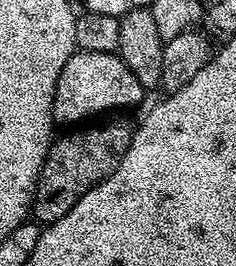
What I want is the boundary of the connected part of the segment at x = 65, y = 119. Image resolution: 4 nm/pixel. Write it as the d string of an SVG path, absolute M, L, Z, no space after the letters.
M77 50L66 62L66 66L62 66L62 74L58 74L52 118L57 125L76 126L87 121L84 120L87 116L96 116L99 112L112 112L115 108L132 108L135 104L142 103L144 96L146 89L138 82L138 78L134 78L130 66L122 62L119 54L94 54Z

